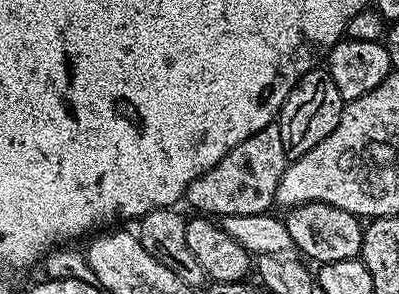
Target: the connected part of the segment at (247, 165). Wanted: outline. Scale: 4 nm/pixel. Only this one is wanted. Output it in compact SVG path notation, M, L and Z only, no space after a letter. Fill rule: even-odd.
M278 122L271 123L265 129L245 137L241 145L229 149L213 169L198 175L187 186L185 203L192 207L192 212L202 213L207 217L224 215L262 215L270 212L277 202L277 185L288 165L285 145L281 141L281 129Z

